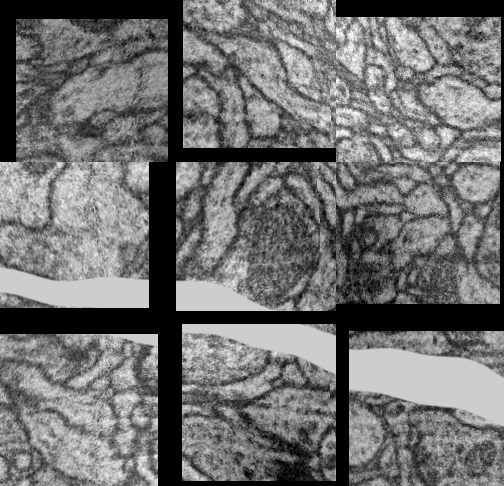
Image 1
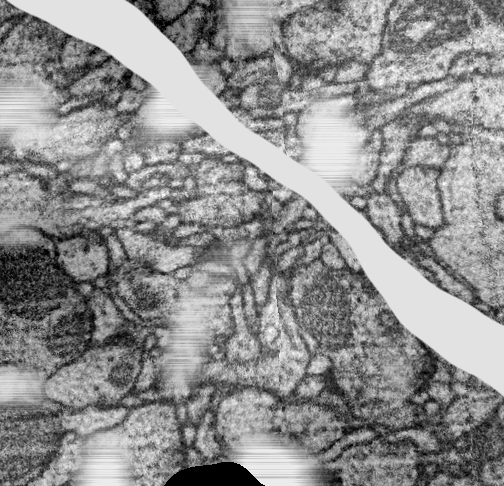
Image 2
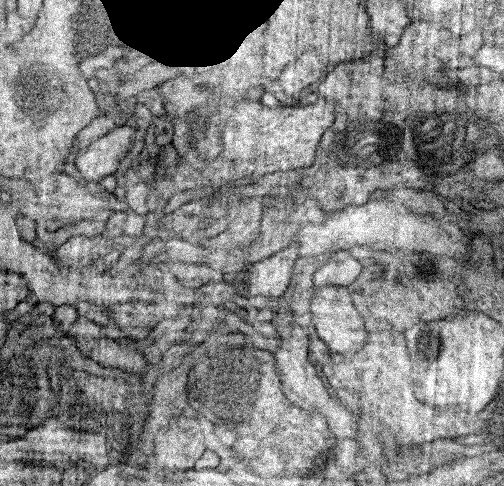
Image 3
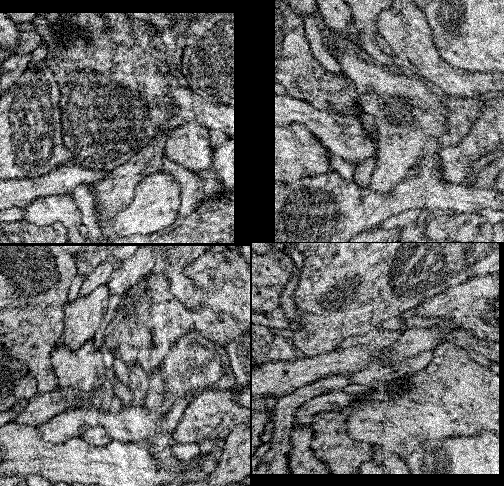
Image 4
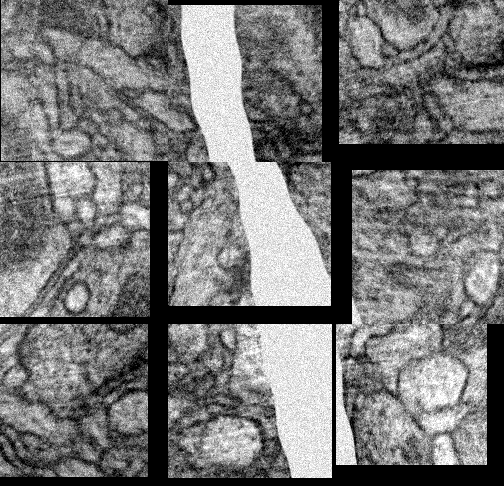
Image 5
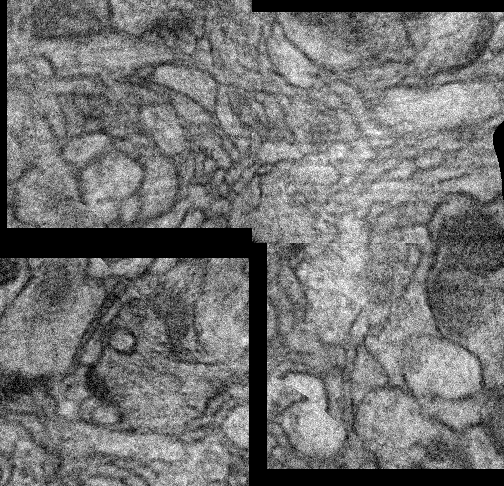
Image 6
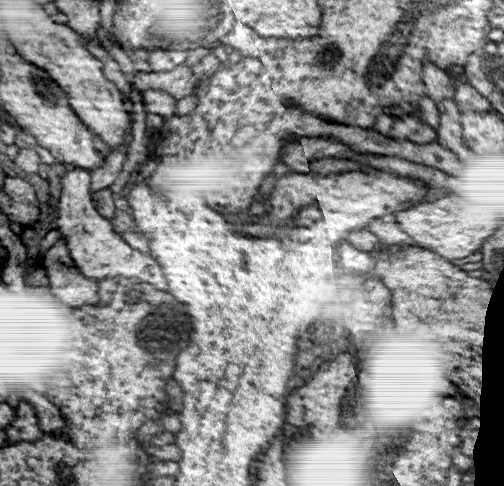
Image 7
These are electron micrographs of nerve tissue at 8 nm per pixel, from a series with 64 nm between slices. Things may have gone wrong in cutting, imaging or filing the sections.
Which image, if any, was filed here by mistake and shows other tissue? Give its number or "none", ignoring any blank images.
7

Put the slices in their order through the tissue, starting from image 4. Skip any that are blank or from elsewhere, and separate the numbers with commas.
4, 3, 1, 2, 6, 5

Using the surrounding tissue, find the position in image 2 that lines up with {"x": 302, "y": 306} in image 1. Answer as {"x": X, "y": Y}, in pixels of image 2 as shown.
{"x": 304, "y": 359}

